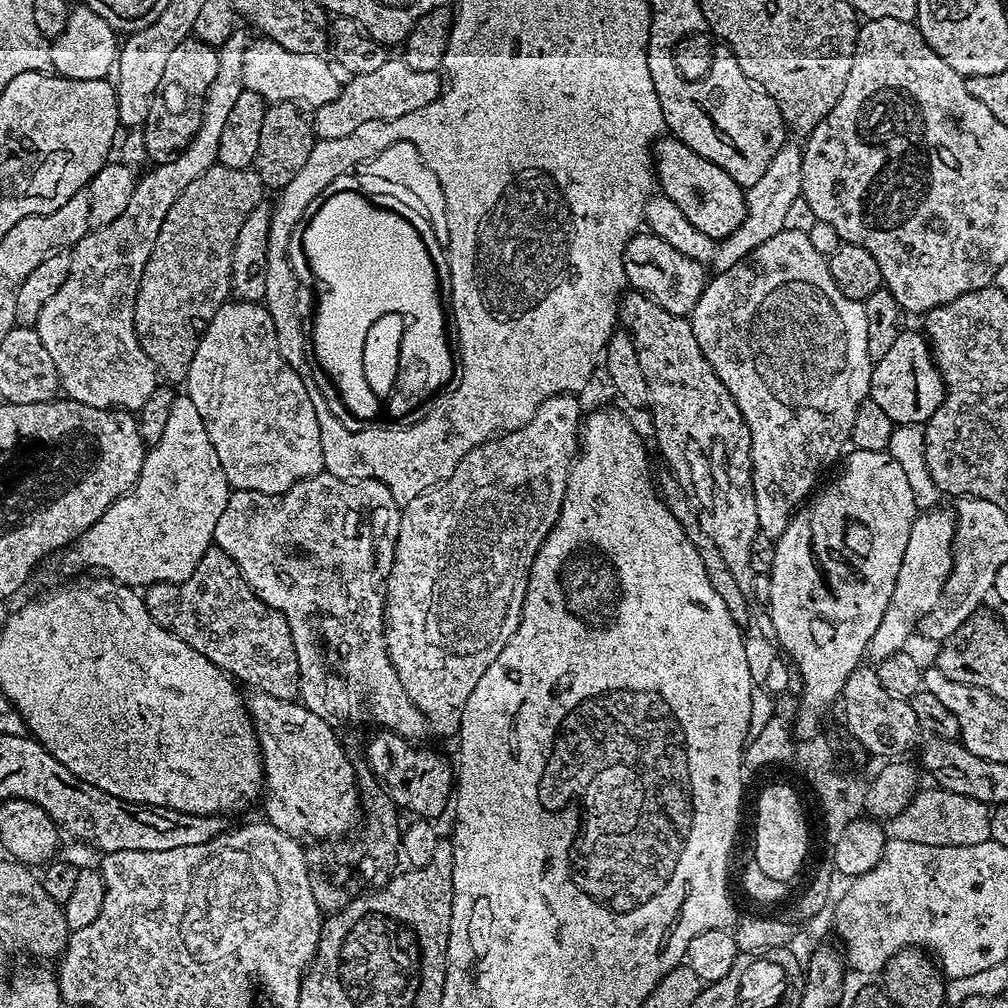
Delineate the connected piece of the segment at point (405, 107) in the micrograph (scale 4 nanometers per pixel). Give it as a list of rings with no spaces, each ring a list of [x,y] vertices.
[[[402,58],[385,59],[377,70],[349,77],[341,85],[338,98],[313,111],[313,133],[317,139],[322,140],[344,138],[358,130],[359,126],[384,123],[428,106],[437,100],[443,88],[443,79],[437,71],[412,70]]]

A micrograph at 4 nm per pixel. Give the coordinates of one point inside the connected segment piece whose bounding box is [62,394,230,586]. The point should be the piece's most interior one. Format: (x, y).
(156, 534)

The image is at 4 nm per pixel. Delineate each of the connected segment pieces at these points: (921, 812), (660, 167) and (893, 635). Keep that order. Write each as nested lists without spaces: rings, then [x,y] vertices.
[[[939,786],[919,789],[907,807],[886,824],[889,839],[923,845],[978,845],[989,839],[991,807]]]
[[[671,134],[656,141],[652,149],[652,162],[654,180],[659,191],[670,202],[674,202],[675,206],[680,207],[690,225],[702,234],[719,242],[734,234],[738,226],[742,226],[742,218],[746,218],[746,192],[738,182],[734,182],[734,178],[730,178],[730,174],[726,174],[726,170],[694,154],[690,146],[686,146]]]
[[[937,506],[917,515],[914,526],[910,526],[910,538],[906,542],[906,554],[898,566],[898,582],[894,582],[894,594],[874,638],[870,638],[867,659],[879,662],[890,658],[905,647],[912,632],[917,631],[920,619],[938,606],[942,590],[952,569],[952,543],[956,537],[956,517],[944,506]]]

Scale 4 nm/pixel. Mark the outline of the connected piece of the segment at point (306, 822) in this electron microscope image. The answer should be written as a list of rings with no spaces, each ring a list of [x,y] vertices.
[[[253,691],[251,695],[252,697],[250,698],[247,697],[246,707],[248,710],[248,715],[252,717],[252,727],[255,728],[256,730],[256,741],[258,741],[258,743],[260,744],[260,763],[262,765],[262,784],[263,784],[263,787],[266,789],[266,796],[268,792],[268,801],[266,801],[264,804],[264,812],[266,815],[268,815],[268,816],[265,816],[267,823],[273,824],[274,827],[276,827],[278,830],[282,830],[288,836],[295,836],[297,838],[305,838],[304,836],[309,836],[307,839],[312,842],[332,842],[332,841],[335,841],[337,838],[347,837],[349,833],[351,833],[348,831],[350,831],[351,828],[353,831],[353,829],[355,829],[358,824],[358,813],[360,812],[360,790],[359,788],[356,787],[356,777],[358,775],[357,769],[355,770],[352,769],[352,764],[350,761],[348,761],[348,756],[346,753],[344,753],[344,748],[342,745],[340,745],[339,738],[336,737],[337,729],[333,727],[333,725],[327,724],[327,722],[325,722],[322,718],[318,718],[318,714],[314,714],[312,711],[310,711],[310,709],[301,706],[299,703],[293,702],[291,700],[279,700],[278,698],[274,698],[273,696],[271,696],[270,694],[266,694],[265,692]]]

